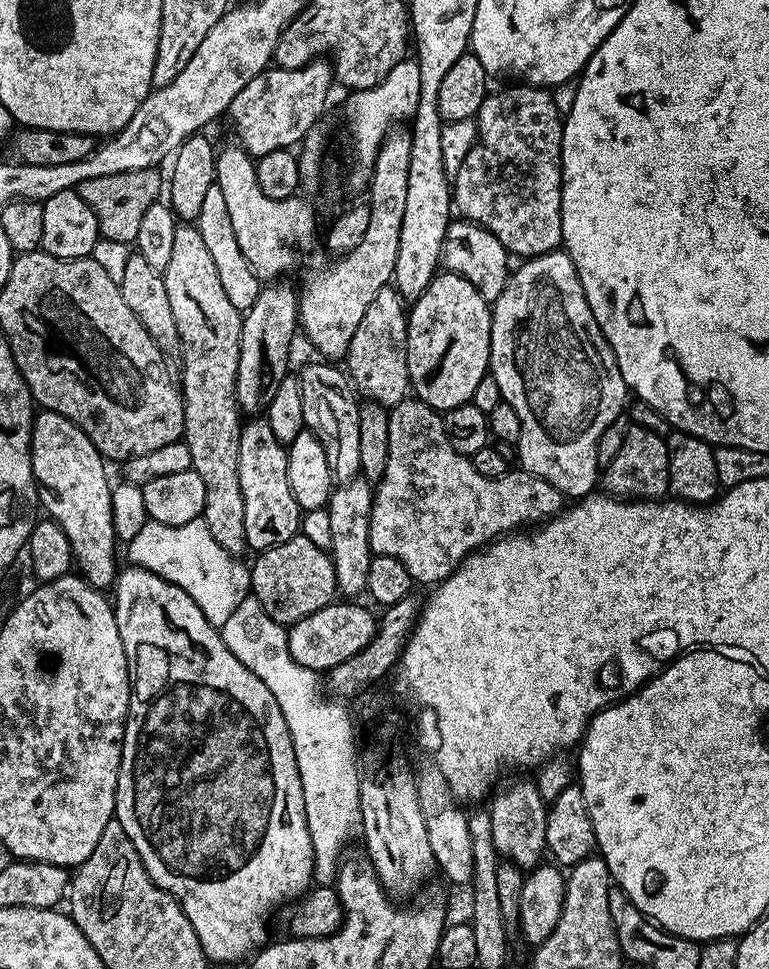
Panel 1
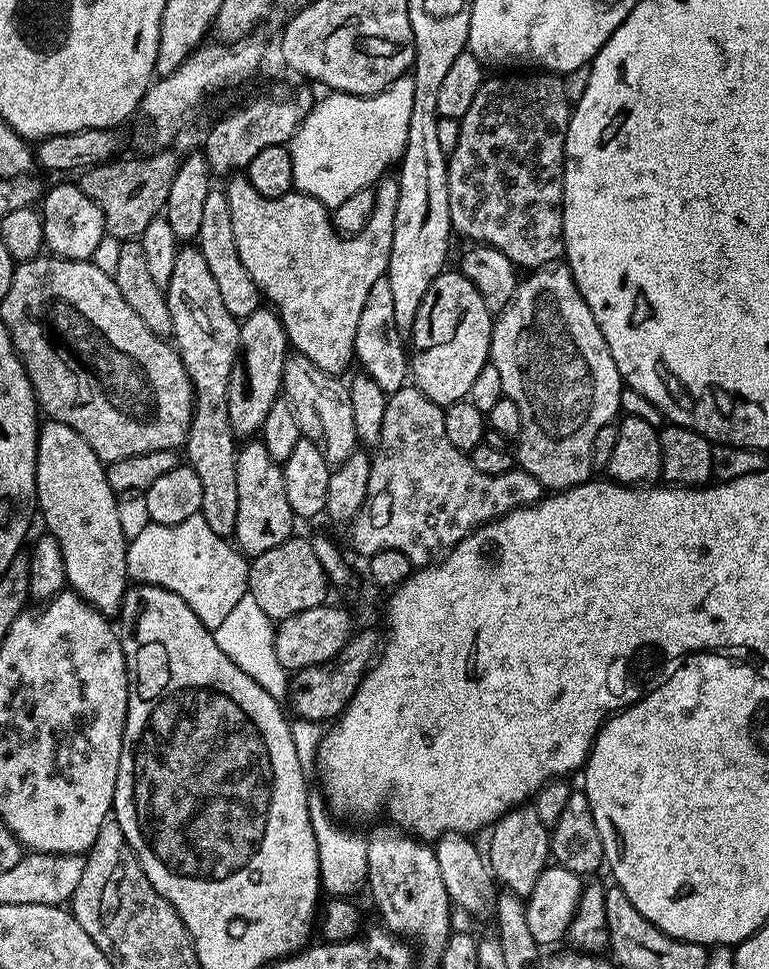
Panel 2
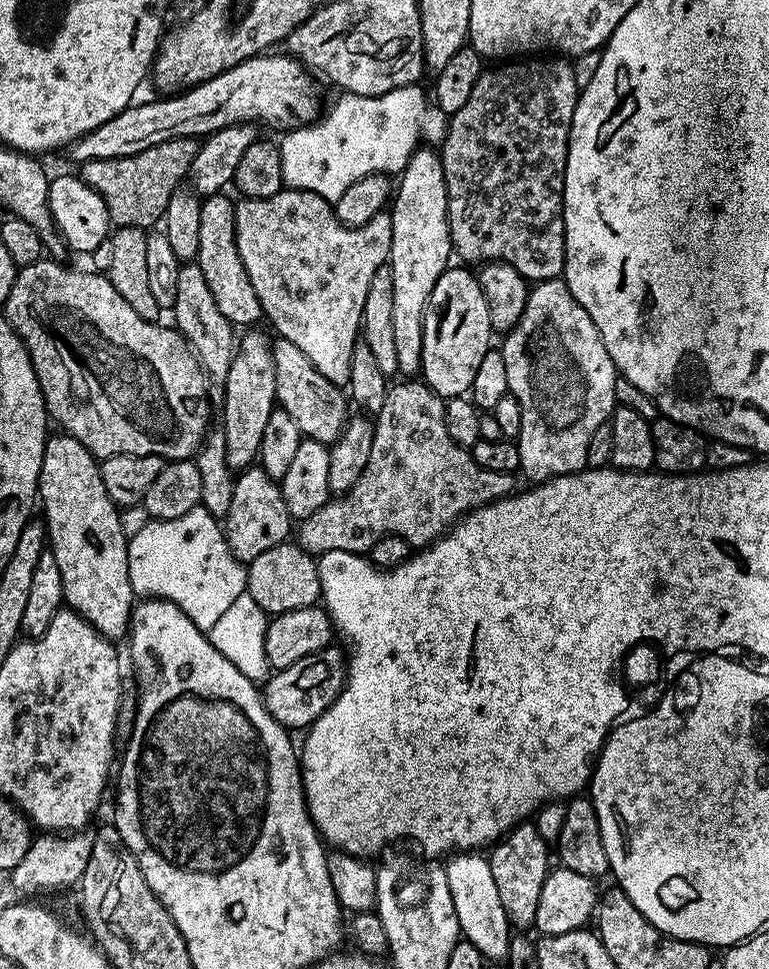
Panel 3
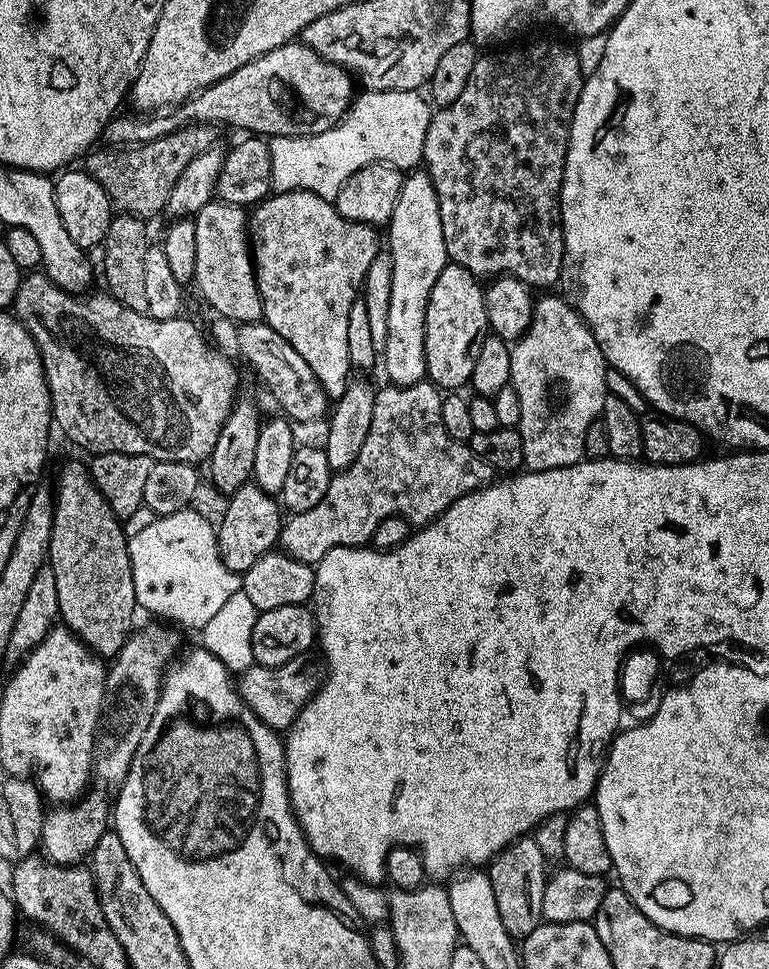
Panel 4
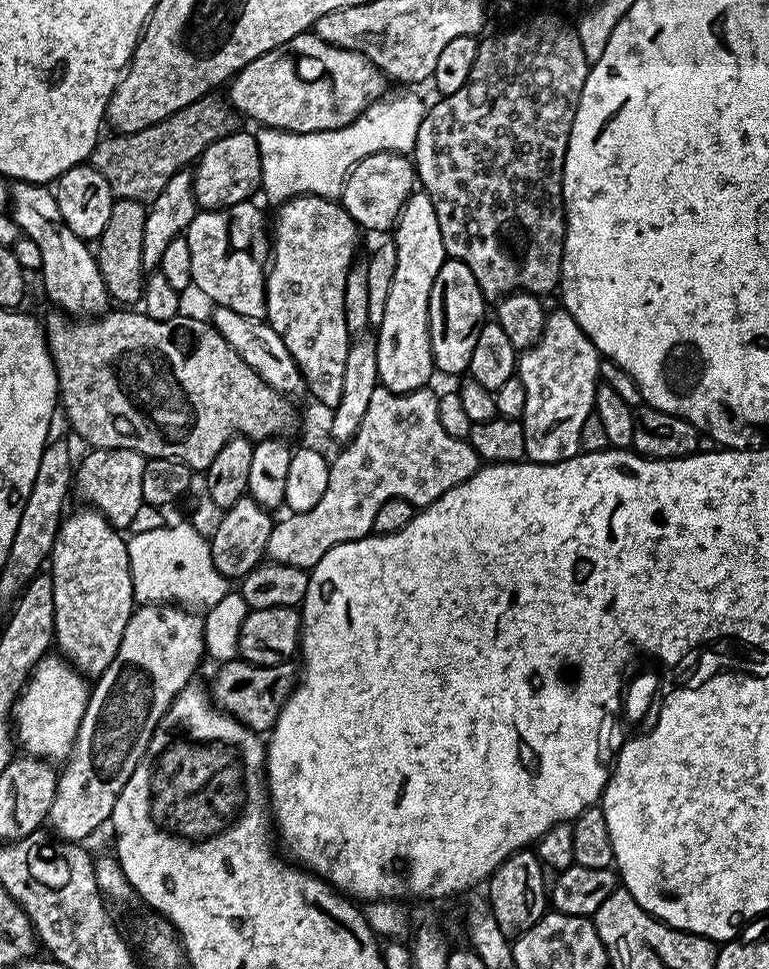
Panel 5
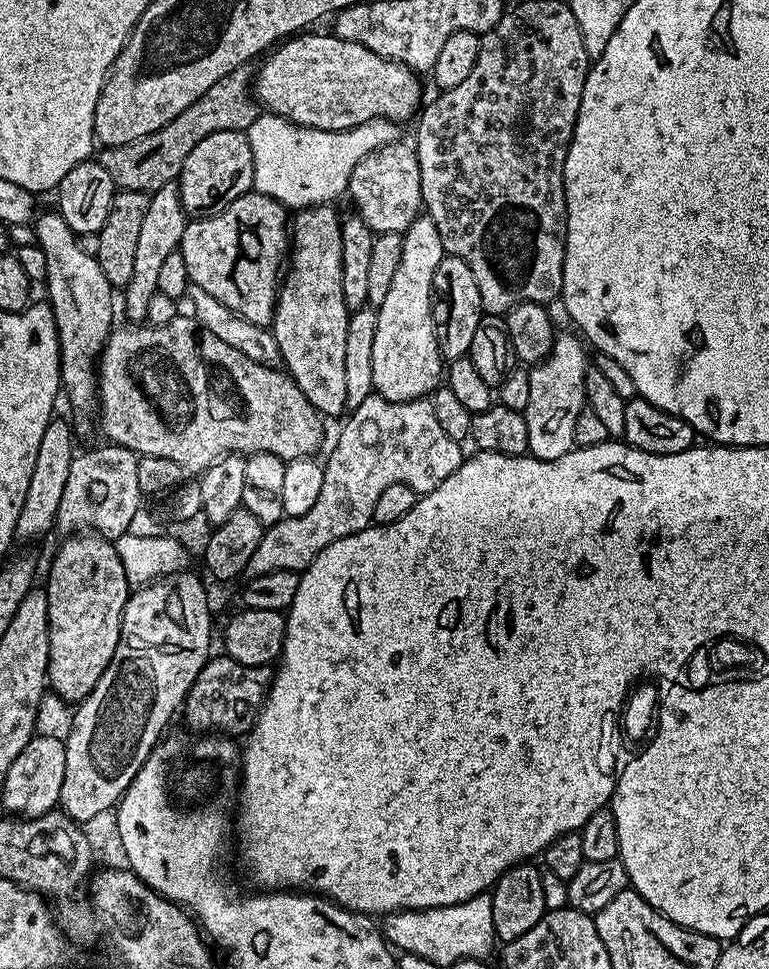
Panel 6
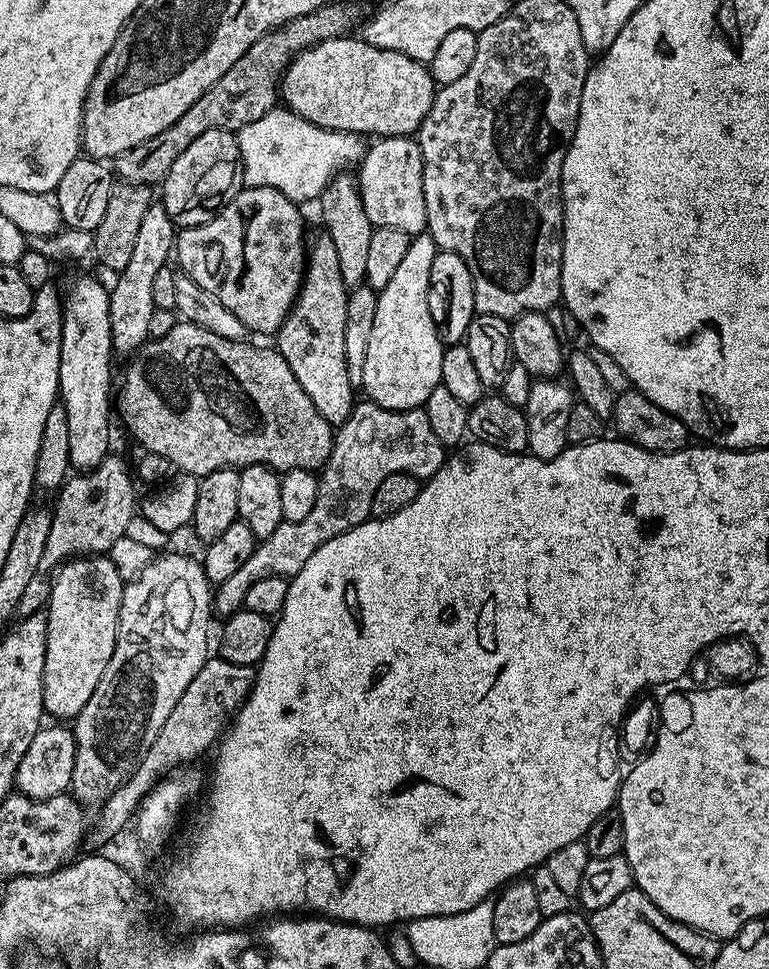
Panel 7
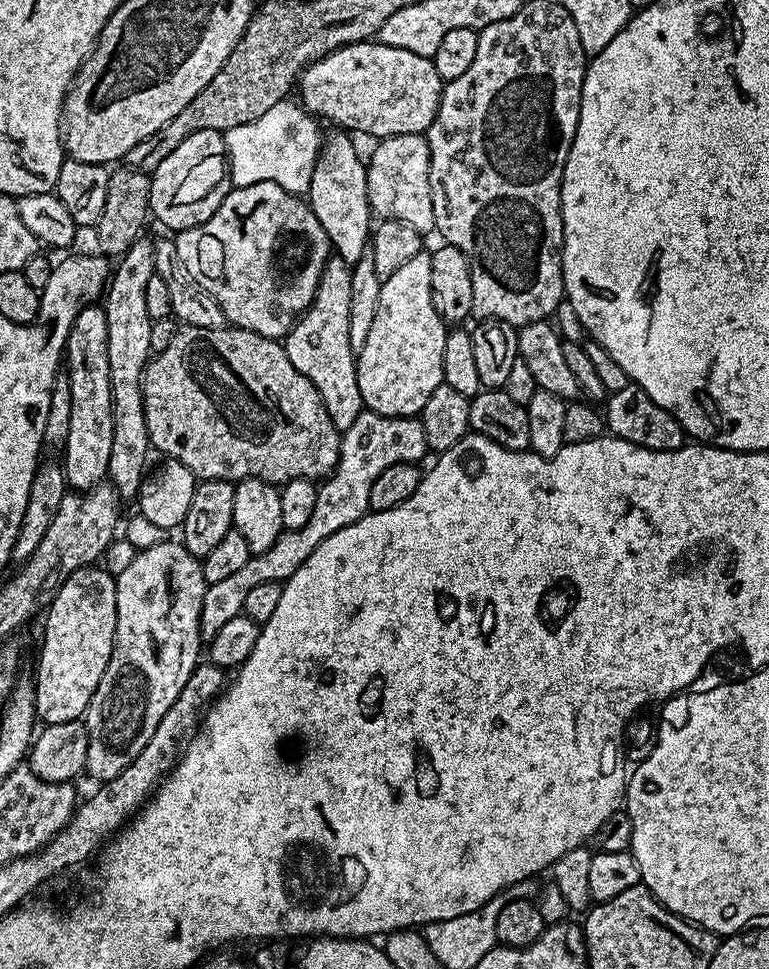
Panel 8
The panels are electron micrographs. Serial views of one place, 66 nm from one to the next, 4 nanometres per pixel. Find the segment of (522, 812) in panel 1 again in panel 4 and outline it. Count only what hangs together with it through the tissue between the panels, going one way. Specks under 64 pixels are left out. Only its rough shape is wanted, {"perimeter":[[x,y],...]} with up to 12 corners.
{"perimeter":[[528,842],[487,877],[502,930],[546,920],[546,865]]}

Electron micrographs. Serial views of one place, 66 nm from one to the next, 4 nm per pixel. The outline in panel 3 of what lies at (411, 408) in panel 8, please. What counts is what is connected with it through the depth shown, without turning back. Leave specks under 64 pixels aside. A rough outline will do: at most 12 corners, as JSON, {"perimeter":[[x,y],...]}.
{"perimeter":[[417,147],[390,204],[396,372],[422,362],[424,308],[450,267],[439,151]]}

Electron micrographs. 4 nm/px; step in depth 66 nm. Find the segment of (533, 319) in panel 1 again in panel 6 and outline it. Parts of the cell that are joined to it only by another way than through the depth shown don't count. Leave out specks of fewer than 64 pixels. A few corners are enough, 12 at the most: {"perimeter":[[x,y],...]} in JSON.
{"perimeter":[[561,331],[529,371],[528,452],[562,458],[586,407],[590,360]]}

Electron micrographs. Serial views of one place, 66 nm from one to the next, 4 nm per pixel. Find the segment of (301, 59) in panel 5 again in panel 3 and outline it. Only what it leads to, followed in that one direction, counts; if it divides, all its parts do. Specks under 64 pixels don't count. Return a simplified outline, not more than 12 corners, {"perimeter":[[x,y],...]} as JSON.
{"perimeter":[[291,54],[251,56],[179,94],[133,102],[78,137],[79,166],[235,124],[322,112]]}

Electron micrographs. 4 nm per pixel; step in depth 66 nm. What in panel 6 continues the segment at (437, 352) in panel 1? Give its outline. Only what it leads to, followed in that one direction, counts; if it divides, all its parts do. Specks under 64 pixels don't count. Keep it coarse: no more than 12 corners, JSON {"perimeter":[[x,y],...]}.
{"perimeter":[[462,258],[434,270],[440,355],[469,355],[481,317],[478,282]]}

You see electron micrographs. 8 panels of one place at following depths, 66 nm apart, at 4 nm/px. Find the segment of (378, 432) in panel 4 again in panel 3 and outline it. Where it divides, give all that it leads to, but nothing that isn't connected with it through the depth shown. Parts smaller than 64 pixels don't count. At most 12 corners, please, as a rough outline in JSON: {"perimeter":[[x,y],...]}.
{"perimeter":[[393,383],[362,478],[301,548],[419,550],[517,491],[446,431],[445,397]]}

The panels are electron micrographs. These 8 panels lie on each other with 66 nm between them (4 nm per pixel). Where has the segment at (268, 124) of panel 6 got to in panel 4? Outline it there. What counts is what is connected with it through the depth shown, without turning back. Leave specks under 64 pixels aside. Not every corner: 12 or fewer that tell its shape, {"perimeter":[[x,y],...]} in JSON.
{"perimeter":[[361,91],[330,130],[268,140],[272,192],[335,201],[362,166],[412,170],[433,109]]}

